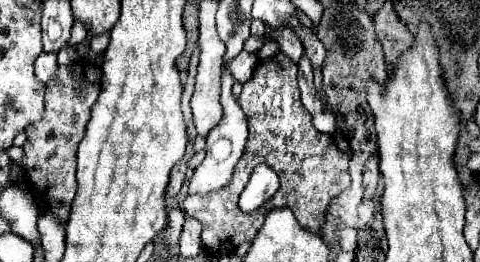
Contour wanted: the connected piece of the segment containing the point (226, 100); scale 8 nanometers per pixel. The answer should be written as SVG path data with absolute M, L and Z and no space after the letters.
M223 68L223 80L221 80L221 106L223 106L223 118L221 122L207 134L207 156L203 158L203 162L195 168L191 180L189 180L189 194L207 194L213 192L221 186L225 186L233 174L233 168L237 164L237 160L243 154L245 148L245 140L247 140L247 118L241 112L237 100L231 94L231 86L233 86L233 78L225 72Z

